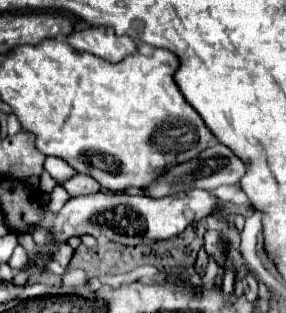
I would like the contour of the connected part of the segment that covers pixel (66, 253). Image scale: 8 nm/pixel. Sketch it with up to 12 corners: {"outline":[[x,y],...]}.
{"outline":[[68,244],[57,247],[54,260],[66,268],[74,254]]}

